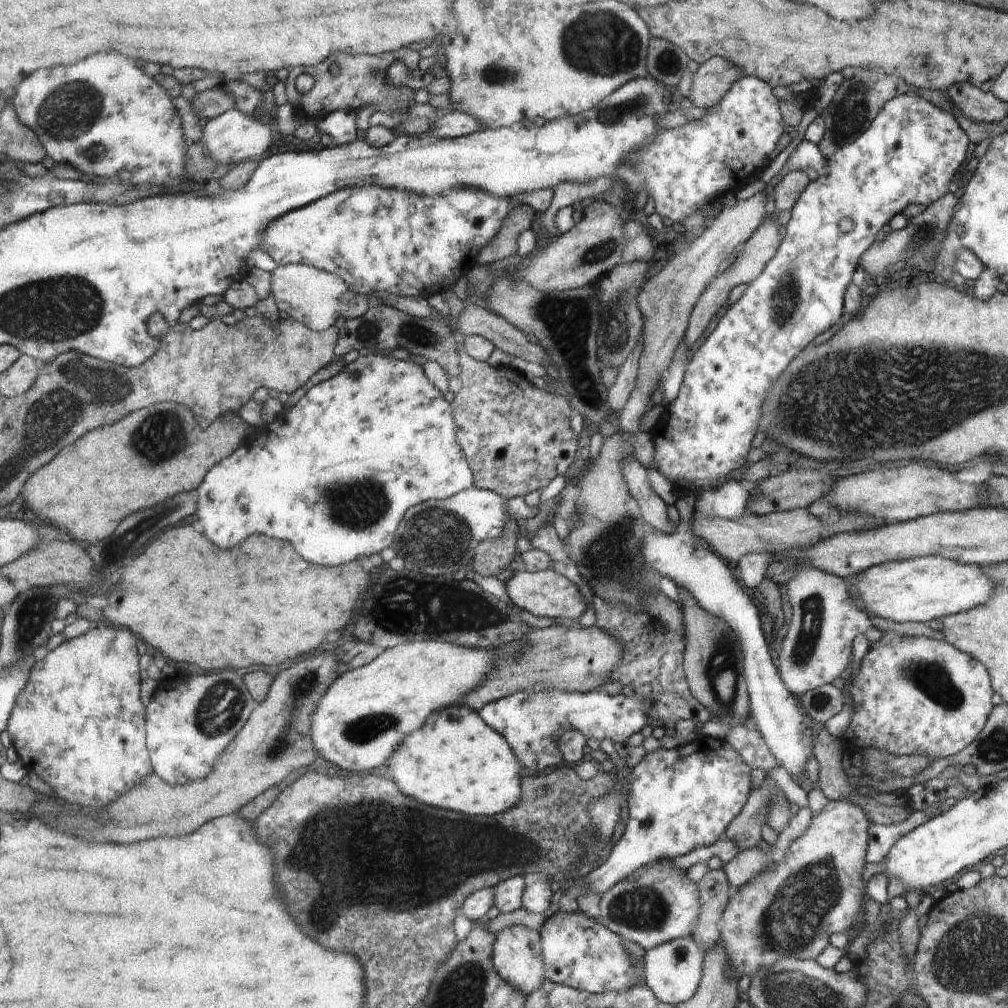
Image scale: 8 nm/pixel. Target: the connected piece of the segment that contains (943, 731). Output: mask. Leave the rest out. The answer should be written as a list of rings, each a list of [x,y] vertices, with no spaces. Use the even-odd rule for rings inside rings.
[[[886,633],[873,645],[872,642],[870,642],[870,644],[871,646],[861,660],[860,666],[851,676],[849,704],[852,706],[852,717],[848,724],[848,728],[846,728],[846,731],[840,737],[842,747],[849,749],[850,746],[855,746],[855,749],[859,749],[860,747],[877,745],[886,752],[889,752],[890,755],[926,755],[929,759],[936,760],[936,758],[954,756],[956,753],[960,753],[961,750],[964,750],[966,746],[977,740],[977,737],[980,735],[981,730],[985,728],[986,721],[989,718],[988,698],[992,698],[993,688],[990,688],[991,675],[989,674],[989,669],[987,667],[978,659],[972,658],[969,654],[958,650],[957,647],[952,646],[948,641],[926,636],[901,637],[895,633]]]

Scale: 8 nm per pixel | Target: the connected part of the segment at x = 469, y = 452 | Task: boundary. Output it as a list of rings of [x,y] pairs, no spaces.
[[[462,351],[462,388],[454,393],[454,418],[458,418],[458,440],[474,474],[473,485],[494,491],[506,500],[534,494],[570,468],[578,436],[570,428],[572,408],[562,396],[536,390],[512,368],[492,368]]]

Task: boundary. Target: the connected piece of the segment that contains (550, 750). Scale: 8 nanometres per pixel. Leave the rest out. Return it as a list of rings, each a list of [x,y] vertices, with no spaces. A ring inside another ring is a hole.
[[[558,689],[520,690],[489,702],[477,713],[506,738],[516,752],[521,766],[526,766],[528,770],[544,770],[548,766],[559,764],[560,738],[572,728],[579,730],[586,738],[610,738],[614,743],[626,743],[632,734],[644,728],[648,719],[645,701],[637,693],[632,696],[624,696],[622,693],[609,696],[606,693],[584,694]]]

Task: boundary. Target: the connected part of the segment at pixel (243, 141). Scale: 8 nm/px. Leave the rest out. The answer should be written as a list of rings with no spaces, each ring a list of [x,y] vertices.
[[[236,108],[210,120],[204,127],[200,142],[216,162],[232,168],[242,161],[249,159],[259,160],[262,154],[269,152],[274,129],[275,125],[268,122],[266,118],[262,120],[256,119]]]

